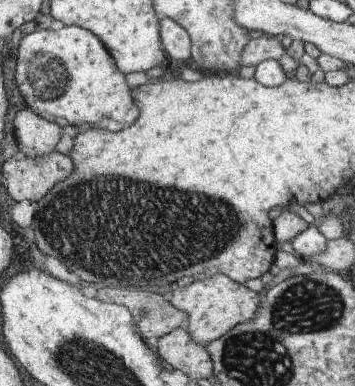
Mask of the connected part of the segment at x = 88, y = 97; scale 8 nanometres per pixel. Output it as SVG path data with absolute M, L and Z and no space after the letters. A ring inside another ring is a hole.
M65 26L60 31L42 29L26 35L18 47L18 73L16 79L22 83L18 85L20 93L33 113L47 121L56 123L61 129L67 126L80 126L87 124L89 127L102 128L110 132L118 132L134 124L138 118L139 110L132 100L131 89L116 66L115 60L105 49L105 46L86 29L79 26ZM24 59L30 67L36 67L34 77L24 75Z

